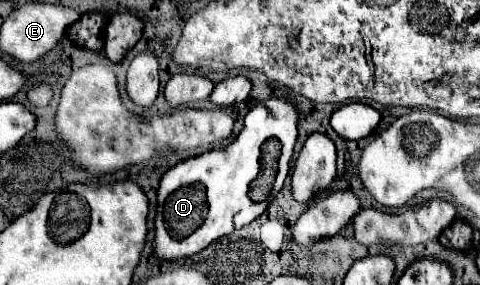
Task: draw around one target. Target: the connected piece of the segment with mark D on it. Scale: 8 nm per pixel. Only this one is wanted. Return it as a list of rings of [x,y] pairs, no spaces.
[[[269,98],[259,102],[245,116],[245,126],[235,142],[223,150],[211,150],[201,156],[183,160],[163,174],[157,188],[155,238],[151,250],[159,262],[175,262],[193,256],[205,250],[213,240],[243,228],[265,212],[269,202],[253,202],[247,192],[249,184],[261,170],[261,146],[267,138],[277,138],[281,142],[281,156],[277,166],[289,168],[297,140],[297,110],[287,100]]]

